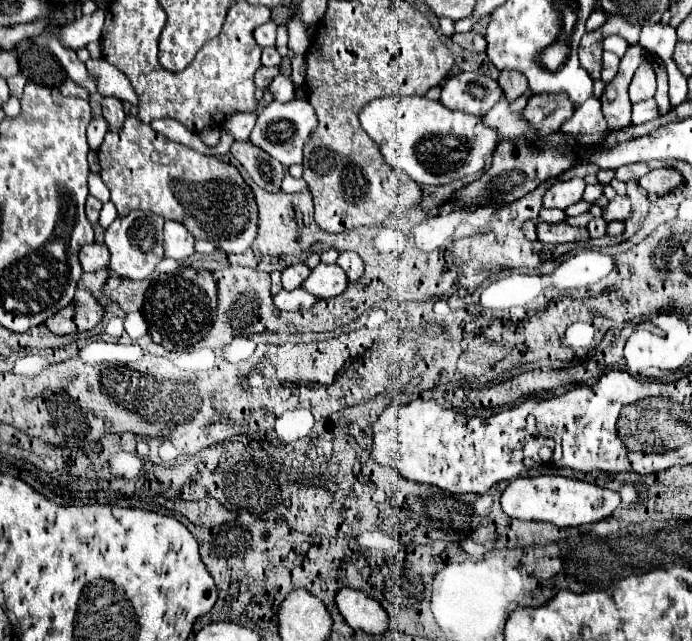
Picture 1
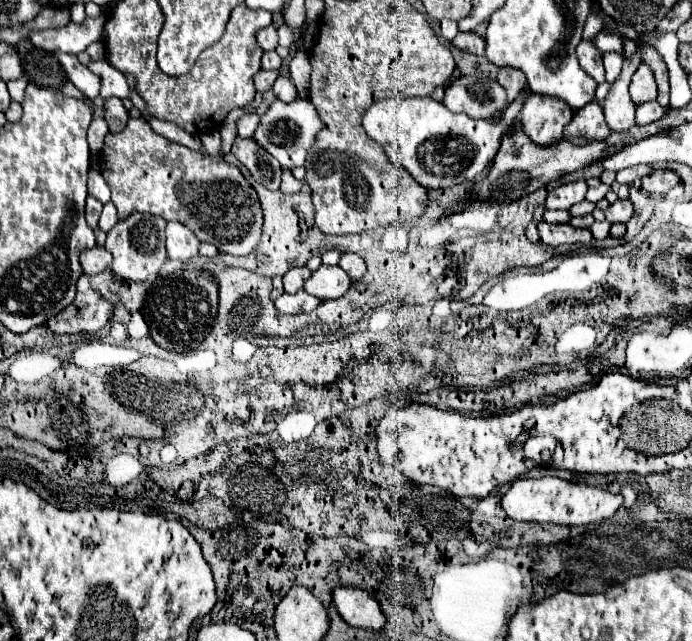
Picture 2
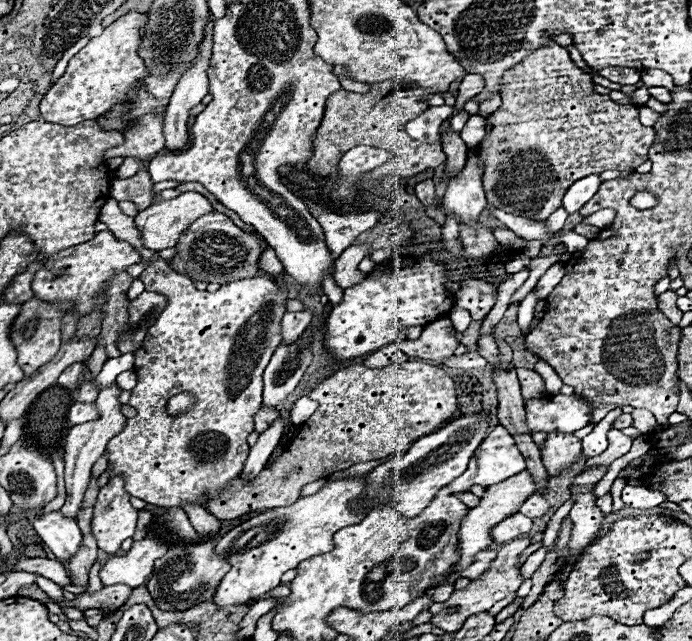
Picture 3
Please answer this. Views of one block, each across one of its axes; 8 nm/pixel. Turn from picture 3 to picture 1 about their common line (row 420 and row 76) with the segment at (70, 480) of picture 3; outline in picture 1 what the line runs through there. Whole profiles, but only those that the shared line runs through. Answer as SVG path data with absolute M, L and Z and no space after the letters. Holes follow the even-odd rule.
M90 58L86 62L86 70L96 80L98 92L102 96L116 96L120 100L134 102L134 90L128 78L118 68L108 64L104 58Z

